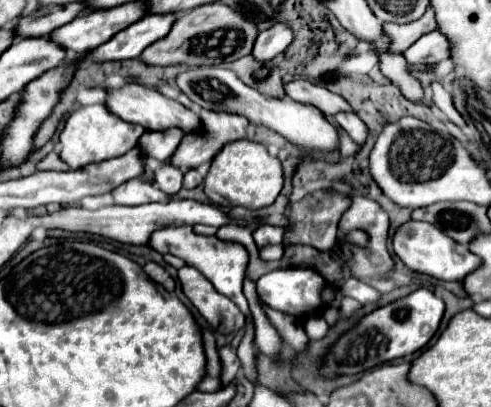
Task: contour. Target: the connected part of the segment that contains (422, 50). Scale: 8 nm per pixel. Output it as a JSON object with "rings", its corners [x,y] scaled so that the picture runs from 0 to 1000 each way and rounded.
{"rings":[[[874,79],[825,123],[825,143],[833,143],[841,162],[890,157],[898,147],[910,147],[914,138],[919,138],[919,108],[914,93],[898,79]]]}

